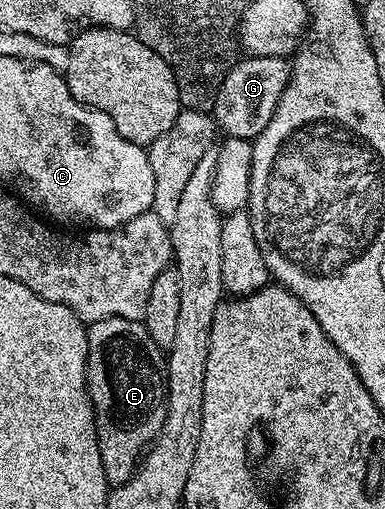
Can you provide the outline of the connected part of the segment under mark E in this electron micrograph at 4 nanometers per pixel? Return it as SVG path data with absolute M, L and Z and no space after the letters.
M103 318L87 328L87 366L85 377L93 403L97 427L97 445L103 462L103 474L110 485L125 484L139 467L143 453L161 434L167 403L167 356L147 334L144 323L127 318Z

